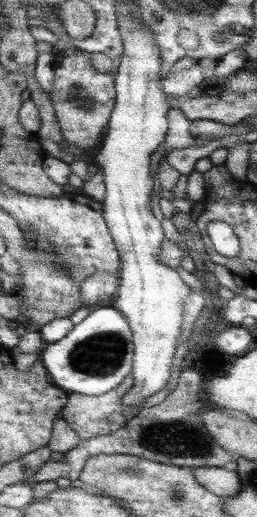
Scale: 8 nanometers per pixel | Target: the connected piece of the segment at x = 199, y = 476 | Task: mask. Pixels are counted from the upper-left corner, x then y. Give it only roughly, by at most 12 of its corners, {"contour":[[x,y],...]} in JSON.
{"contour":[[194,468],[192,476],[220,500],[238,494],[236,472]]}

